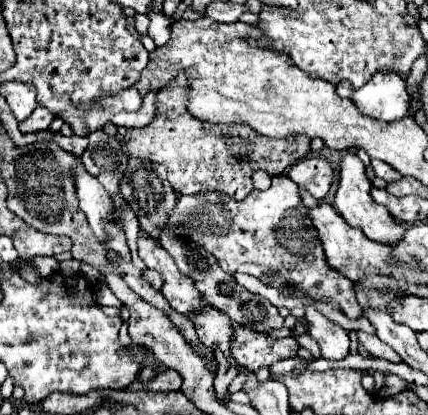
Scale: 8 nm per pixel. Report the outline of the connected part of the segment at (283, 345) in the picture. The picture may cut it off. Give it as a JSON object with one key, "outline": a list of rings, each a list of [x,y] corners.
{"outline":[[[238,329],[232,341],[232,355],[248,371],[258,371],[260,367],[270,367],[280,359],[296,357],[300,345],[292,337],[272,339],[260,335],[252,329]]]}

